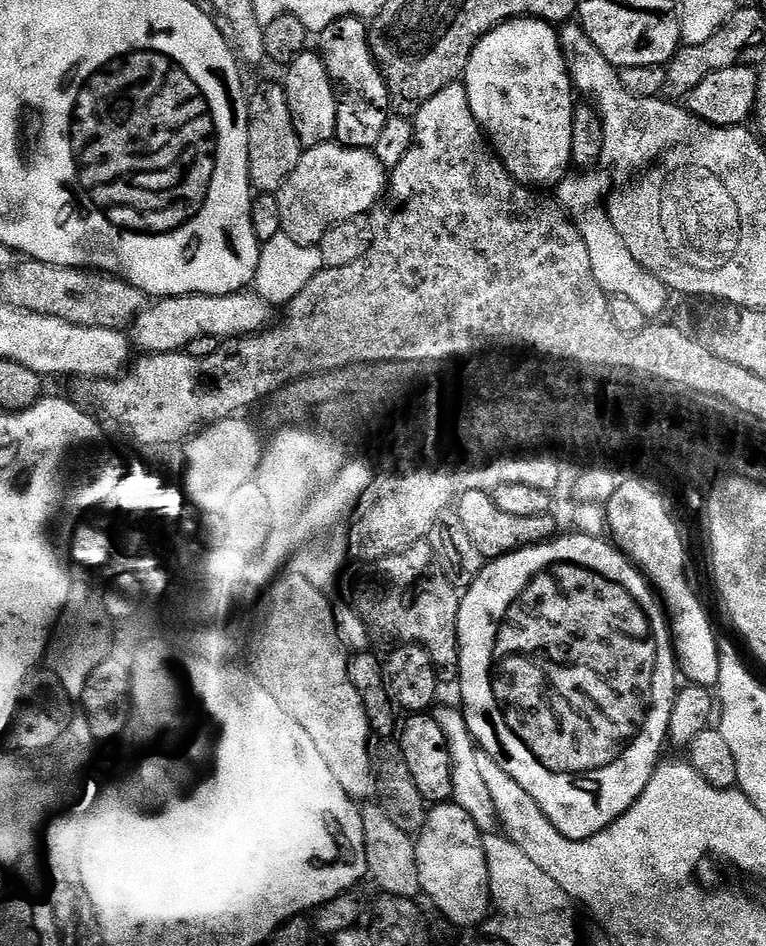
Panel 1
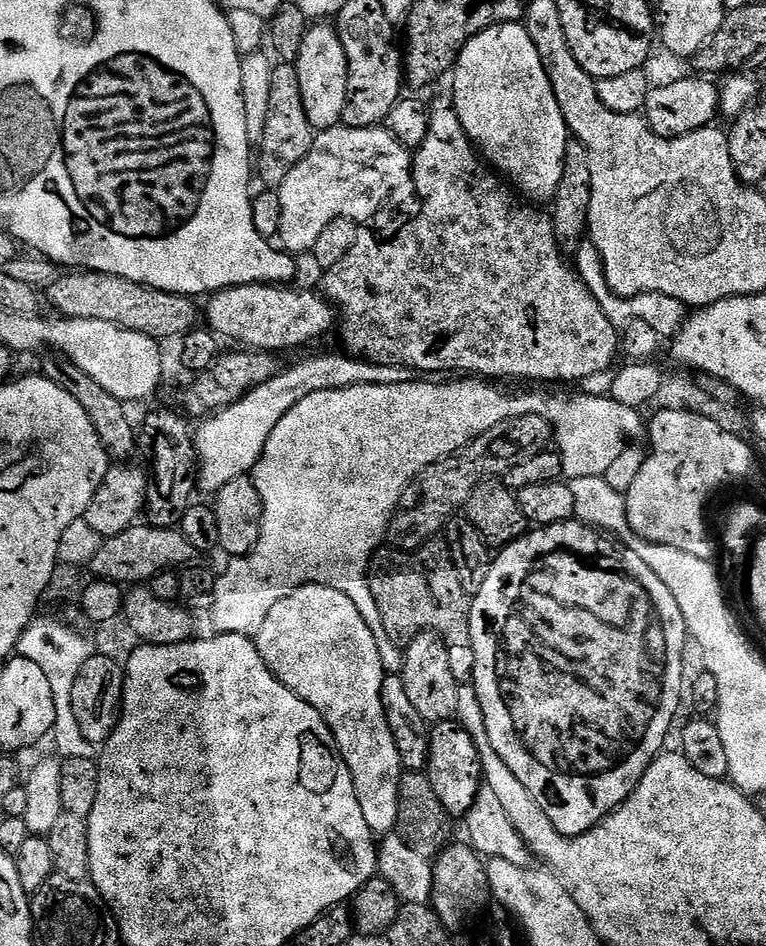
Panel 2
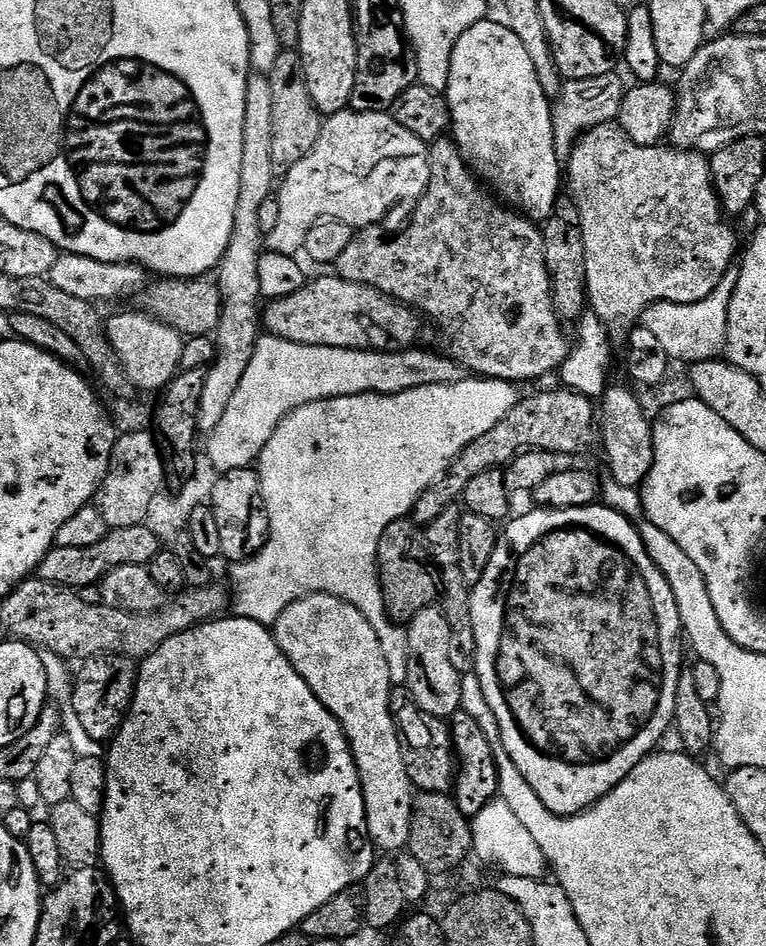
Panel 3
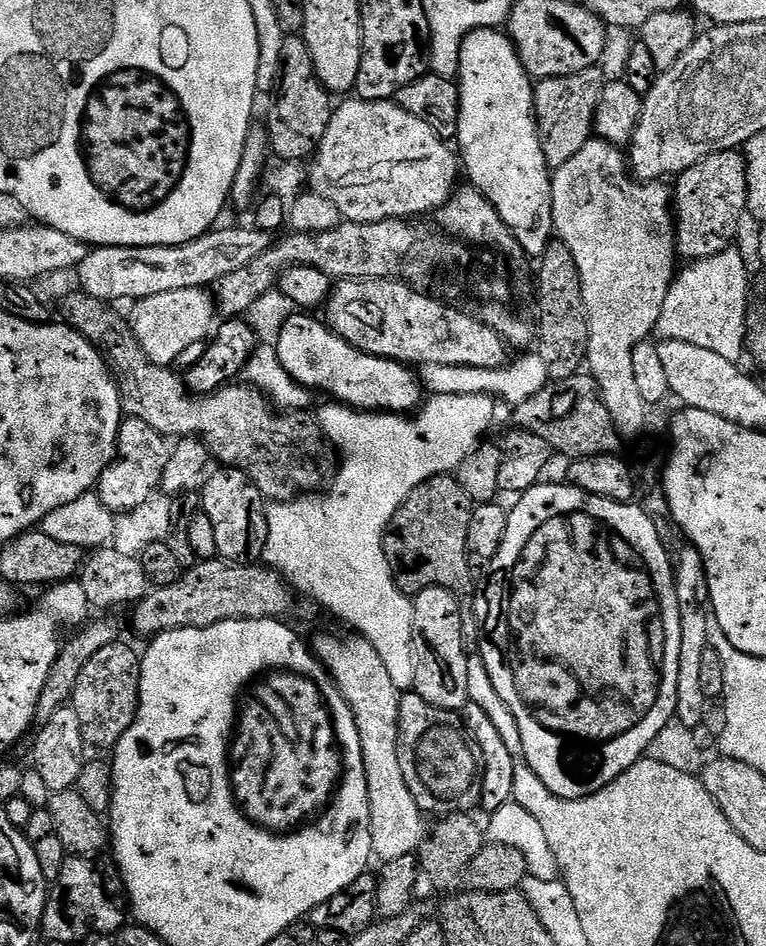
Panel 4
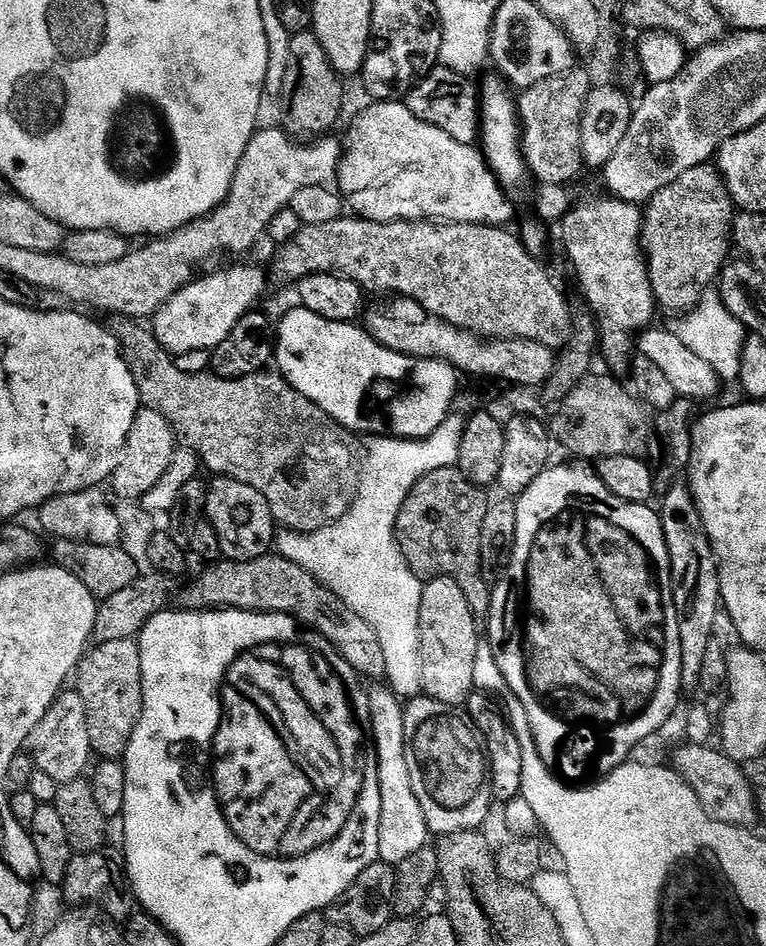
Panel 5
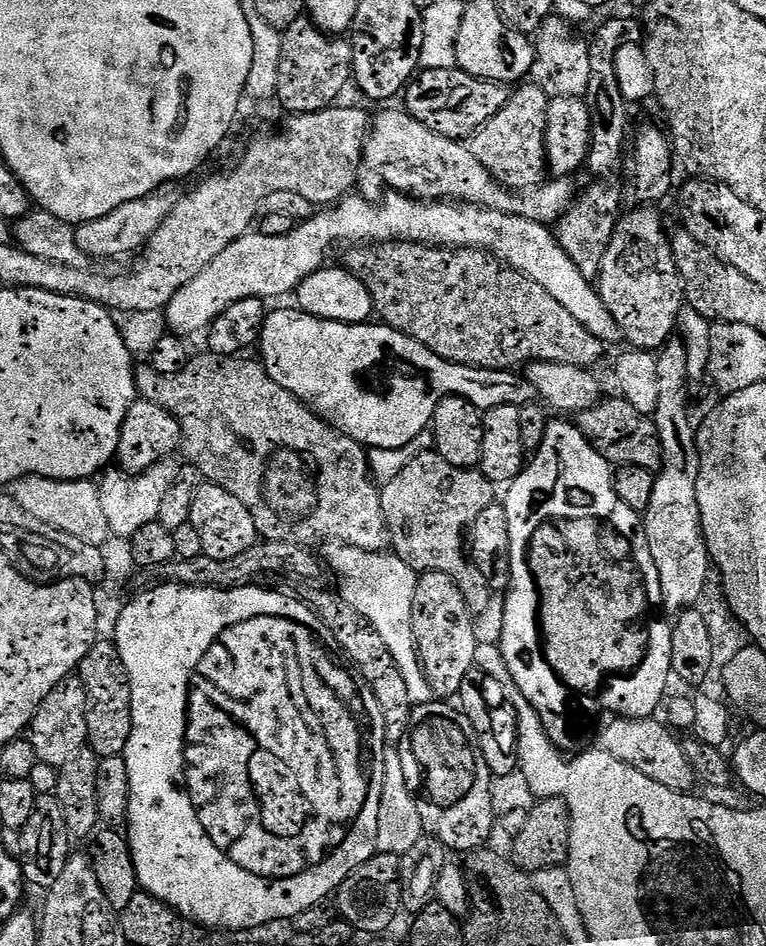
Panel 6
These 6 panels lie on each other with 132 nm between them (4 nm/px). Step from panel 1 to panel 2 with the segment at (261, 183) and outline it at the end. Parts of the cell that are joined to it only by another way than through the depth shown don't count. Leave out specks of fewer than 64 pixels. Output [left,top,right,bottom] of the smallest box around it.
[254,62,314,189]

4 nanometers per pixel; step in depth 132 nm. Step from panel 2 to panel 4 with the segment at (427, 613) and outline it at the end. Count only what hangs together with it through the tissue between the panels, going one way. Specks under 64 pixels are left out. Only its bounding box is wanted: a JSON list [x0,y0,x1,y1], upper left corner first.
[384,474,474,598]

